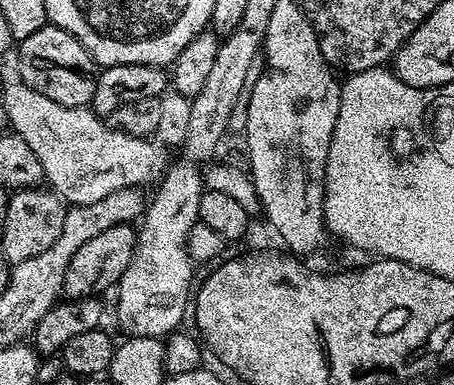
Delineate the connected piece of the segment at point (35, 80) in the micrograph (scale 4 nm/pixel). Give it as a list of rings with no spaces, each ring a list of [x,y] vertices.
[[[50,24],[42,26],[33,36],[18,43],[18,81],[42,96],[65,106],[86,107],[93,96],[97,77],[97,64],[78,40],[69,32]]]

